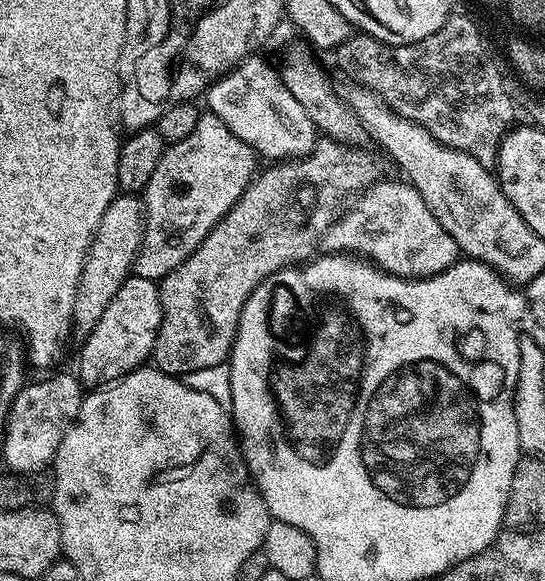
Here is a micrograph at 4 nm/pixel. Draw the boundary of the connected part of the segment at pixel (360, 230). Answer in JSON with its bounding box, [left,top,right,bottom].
[323,178,462,280]

